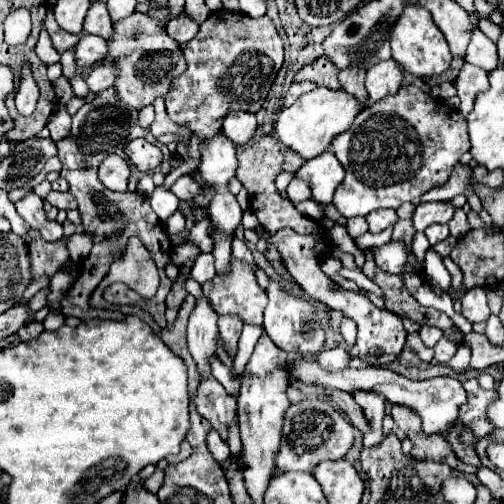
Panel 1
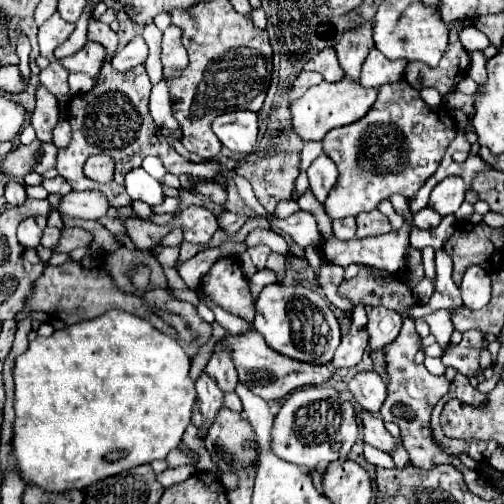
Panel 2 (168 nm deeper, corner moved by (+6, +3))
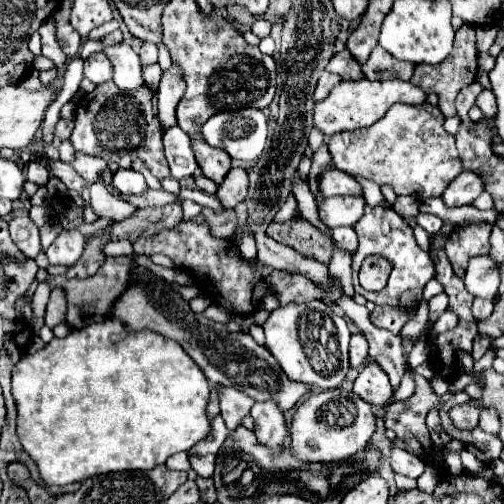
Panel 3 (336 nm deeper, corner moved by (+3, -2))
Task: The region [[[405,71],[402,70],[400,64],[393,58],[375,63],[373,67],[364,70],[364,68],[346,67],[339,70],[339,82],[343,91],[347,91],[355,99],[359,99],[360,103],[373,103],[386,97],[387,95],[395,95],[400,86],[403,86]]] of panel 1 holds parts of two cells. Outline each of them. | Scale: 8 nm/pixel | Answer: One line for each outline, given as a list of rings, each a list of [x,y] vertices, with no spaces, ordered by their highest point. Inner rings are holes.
[[[393,58],[375,63],[365,73],[365,88],[368,103],[379,101],[387,95],[395,95],[403,86],[405,71]]]
[[[346,67],[339,70],[339,82],[343,91],[347,91],[355,99],[359,99],[360,103],[368,103],[368,94],[365,88],[365,73],[364,68]]]

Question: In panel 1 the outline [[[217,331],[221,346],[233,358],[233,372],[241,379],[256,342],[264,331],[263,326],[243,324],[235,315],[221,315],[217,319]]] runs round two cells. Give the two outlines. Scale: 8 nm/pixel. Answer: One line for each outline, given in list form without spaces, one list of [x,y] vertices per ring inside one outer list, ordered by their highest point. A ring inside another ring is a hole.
[[[221,315],[217,319],[218,339],[221,340],[221,346],[231,358],[236,357],[242,329],[243,323],[235,315]]]
[[[243,324],[237,354],[233,358],[233,372],[238,379],[244,377],[248,360],[250,360],[256,342],[263,331],[263,326]]]

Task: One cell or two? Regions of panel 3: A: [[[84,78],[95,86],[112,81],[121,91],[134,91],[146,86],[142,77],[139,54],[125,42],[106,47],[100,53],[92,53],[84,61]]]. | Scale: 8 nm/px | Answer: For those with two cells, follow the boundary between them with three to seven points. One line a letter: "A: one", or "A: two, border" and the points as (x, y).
A: two, border (103, 51), (112, 65), (112, 79)

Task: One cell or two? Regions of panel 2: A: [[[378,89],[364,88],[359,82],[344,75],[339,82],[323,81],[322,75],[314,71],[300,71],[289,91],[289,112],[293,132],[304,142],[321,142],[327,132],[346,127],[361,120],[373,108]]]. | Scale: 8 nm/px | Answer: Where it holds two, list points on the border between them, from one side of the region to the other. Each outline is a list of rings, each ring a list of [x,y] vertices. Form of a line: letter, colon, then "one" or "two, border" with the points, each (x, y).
A: two, border (323, 81), (315, 83), (291, 101)

